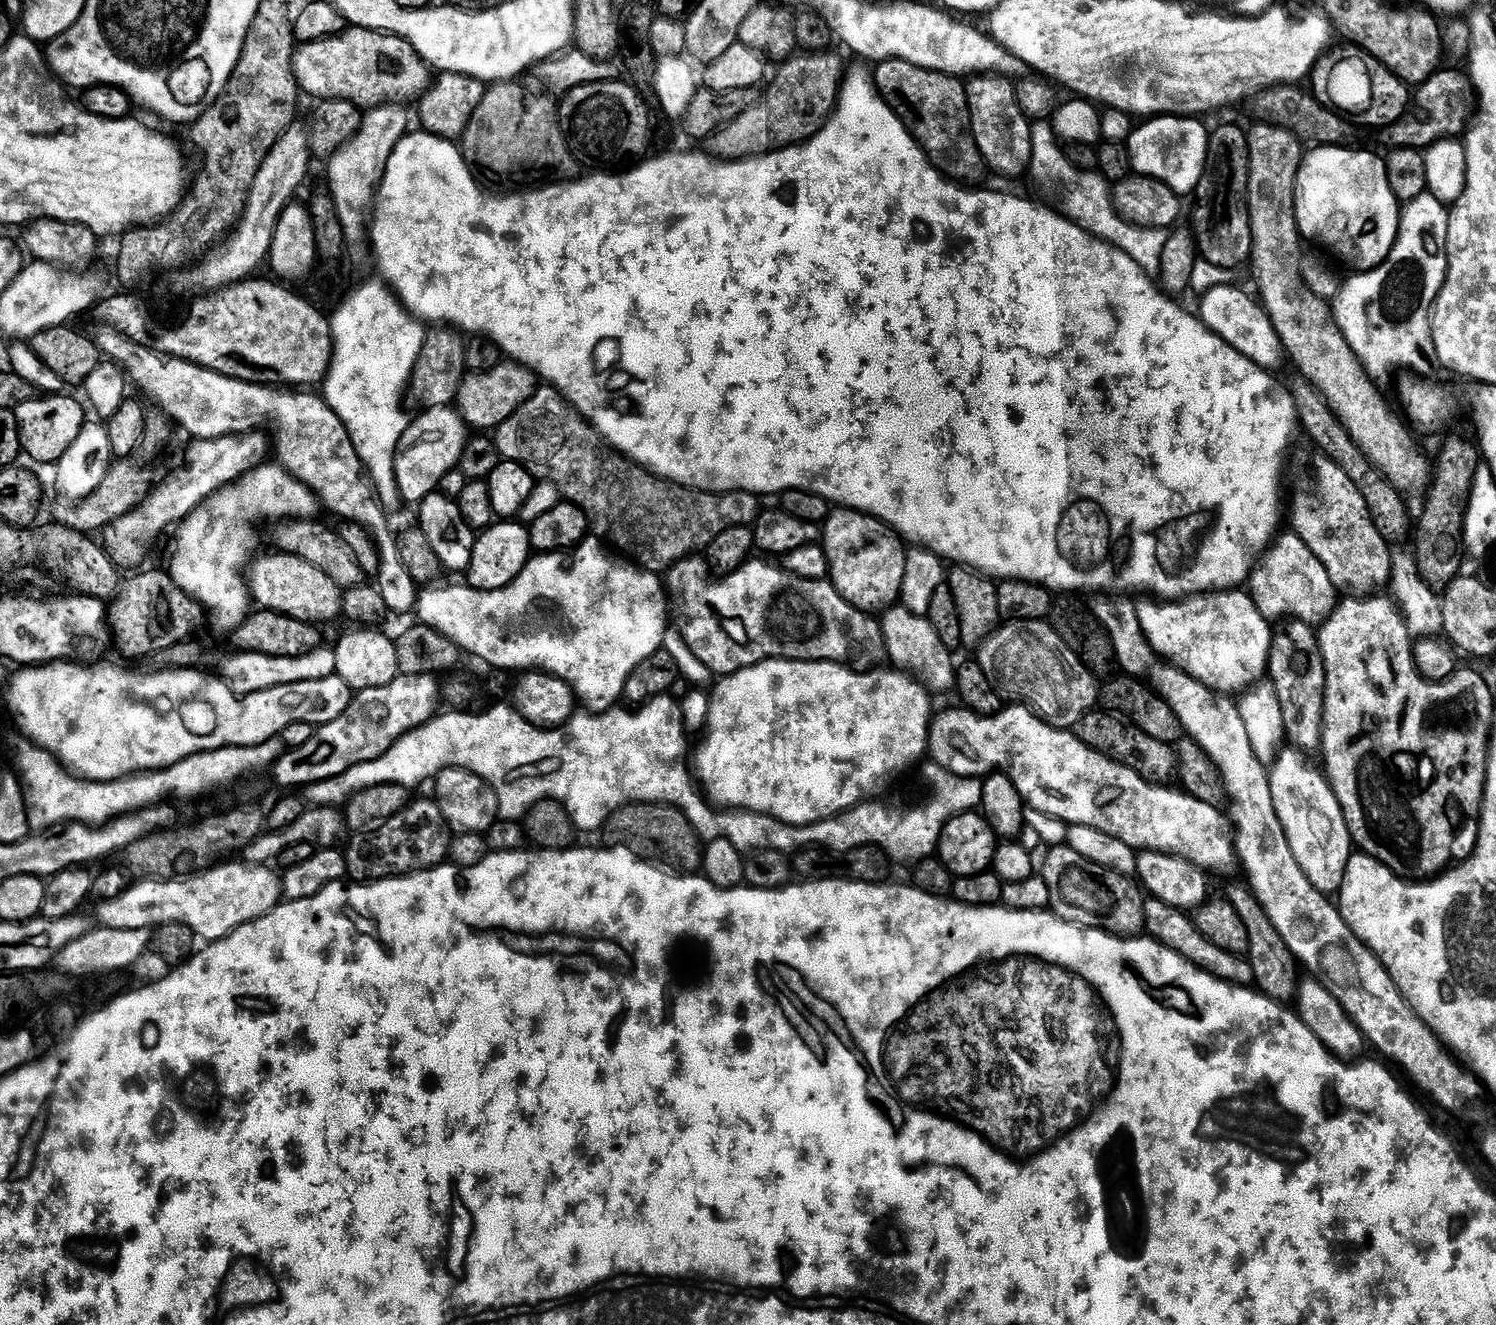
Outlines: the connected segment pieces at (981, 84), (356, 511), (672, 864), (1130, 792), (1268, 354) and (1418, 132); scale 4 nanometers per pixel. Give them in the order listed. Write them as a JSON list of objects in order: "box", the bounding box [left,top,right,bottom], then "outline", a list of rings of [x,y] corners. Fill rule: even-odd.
[{"box":[966,74,1032,176],"outline":[[[980,74],[967,81],[966,91],[968,123],[972,125],[972,137],[982,154],[987,171],[997,172],[1000,176],[1024,176],[1032,162],[1032,127],[1028,117],[1016,105],[1013,81],[995,74]]]},{"box":[95,330,418,613],"outline":[[[111,330],[101,331],[101,336],[95,337],[96,345],[109,361],[115,362],[132,380],[152,399],[161,404],[163,413],[170,417],[177,425],[180,424],[189,432],[189,437],[201,440],[215,440],[218,436],[235,436],[245,430],[254,430],[267,420],[276,423],[276,442],[274,438],[274,452],[276,450],[279,463],[294,478],[298,478],[316,493],[319,503],[324,504],[339,519],[344,522],[355,522],[364,525],[372,533],[376,544],[380,548],[380,570],[374,577],[375,587],[380,589],[382,602],[386,602],[389,613],[409,612],[416,607],[418,599],[418,585],[410,574],[406,574],[406,566],[398,558],[396,536],[388,529],[389,517],[380,506],[374,495],[371,483],[362,471],[361,462],[352,446],[348,432],[338,414],[334,412],[324,398],[319,395],[311,396],[308,390],[277,390],[272,386],[250,384],[247,380],[235,380],[232,376],[223,376],[210,368],[202,368],[198,364],[191,364],[188,360],[180,360],[177,356],[161,356],[143,348],[141,344],[130,342],[122,334]]]},{"box":[602,804,702,874],"outline":[[[627,804],[609,816],[602,829],[609,845],[625,848],[641,861],[675,870],[680,874],[696,874],[702,868],[702,840],[692,823],[679,808],[671,804]]]},{"box":[926,706,1222,862],"outline":[[[963,706],[955,707],[942,713],[937,720],[935,717],[928,730],[926,752],[932,755],[931,763],[937,768],[945,768],[956,776],[973,778],[996,773],[1006,775],[1029,809],[1050,815],[1068,826],[1081,824],[1102,830],[1102,834],[1110,834],[1137,850],[1167,852],[1190,862],[1192,842],[1196,844],[1196,840],[1204,840],[1213,830],[1221,827],[1222,812],[1219,807],[1195,799],[1185,791],[1176,792],[1151,779],[1143,780],[1126,765],[1083,744],[1075,731],[1053,728],[1029,708],[1004,706],[999,712],[981,714],[970,712]]]},{"box":[1198,283,1282,370],"outline":[[[1224,283],[1220,287],[1207,289],[1199,298],[1200,309],[1198,315],[1211,332],[1222,337],[1234,350],[1238,350],[1250,362],[1265,370],[1271,369],[1271,364],[1282,360],[1280,339],[1263,307],[1255,299],[1252,300],[1240,288],[1231,288],[1231,283]]]},{"box":[1387,71,1474,150],"outline":[[[1435,71],[1428,80],[1415,89],[1408,111],[1387,129],[1392,148],[1415,148],[1427,150],[1439,140],[1450,140],[1465,135],[1474,116],[1474,89],[1472,81],[1463,71]]]}]

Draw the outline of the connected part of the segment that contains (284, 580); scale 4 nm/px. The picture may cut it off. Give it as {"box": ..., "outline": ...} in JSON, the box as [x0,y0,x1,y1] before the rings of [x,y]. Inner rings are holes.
{"box":[250,555,344,626],"outline":[[[261,555],[250,568],[250,596],[261,609],[269,612],[281,612],[290,618],[298,618],[307,624],[325,626],[331,620],[340,620],[344,592],[331,578],[326,578],[322,570],[302,562],[297,556]]]}

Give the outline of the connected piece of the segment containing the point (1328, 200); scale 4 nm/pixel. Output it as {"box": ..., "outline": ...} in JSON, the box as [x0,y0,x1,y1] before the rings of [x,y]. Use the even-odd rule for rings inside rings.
{"box":[1294,147,1402,268],"outline":[[[1313,147],[1297,170],[1294,209],[1296,227],[1305,241],[1313,240],[1338,259],[1364,268],[1397,241],[1402,208],[1390,190],[1384,160],[1354,149]]]}

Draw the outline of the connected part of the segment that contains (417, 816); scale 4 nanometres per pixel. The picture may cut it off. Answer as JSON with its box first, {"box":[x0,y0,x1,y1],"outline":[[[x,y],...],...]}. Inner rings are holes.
{"box":[343,802,446,882],"outline":[[[435,802],[428,804],[409,803],[398,814],[394,814],[390,818],[381,820],[374,824],[369,824],[367,828],[361,828],[351,833],[350,839],[347,841],[348,848],[343,849],[344,861],[348,867],[346,876],[352,882],[371,882],[373,880],[391,880],[394,876],[408,876],[411,872],[424,872],[427,868],[438,868],[446,860],[446,844],[442,840],[436,844],[433,839],[434,835],[443,827],[444,815],[442,810]]]}

